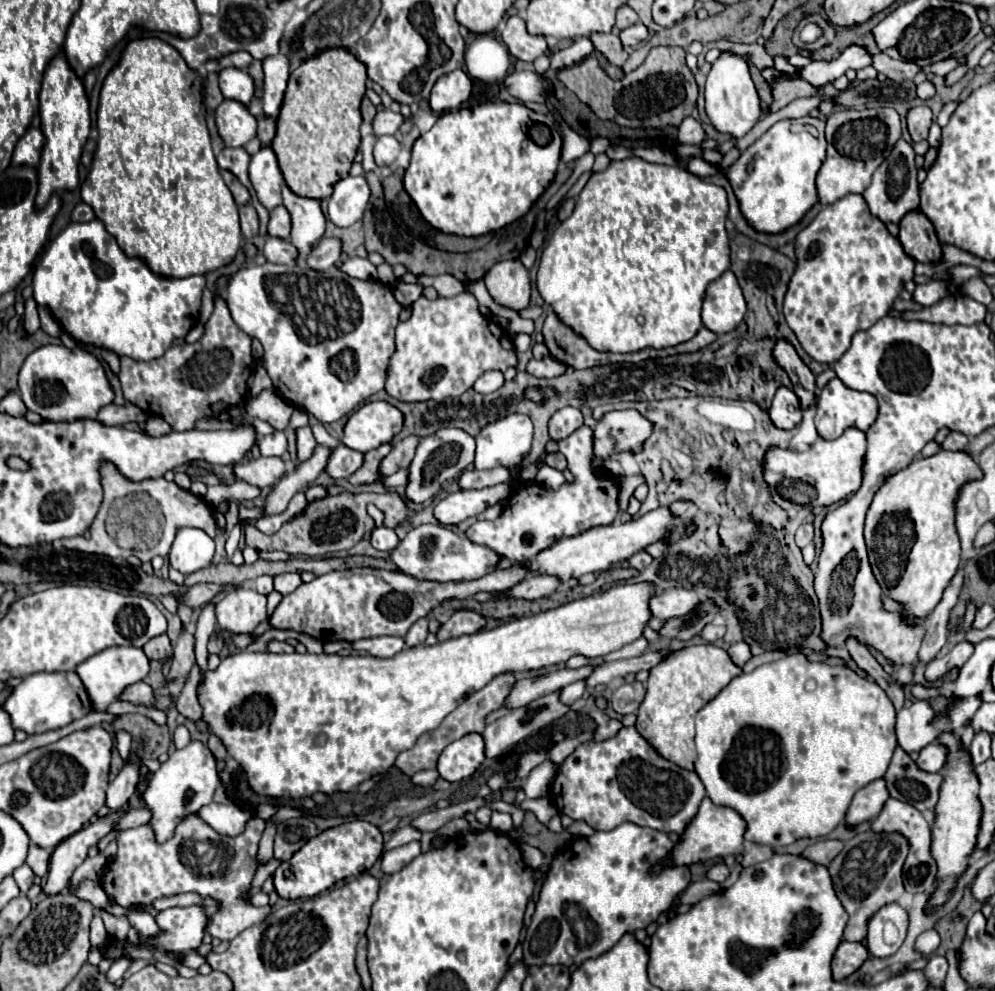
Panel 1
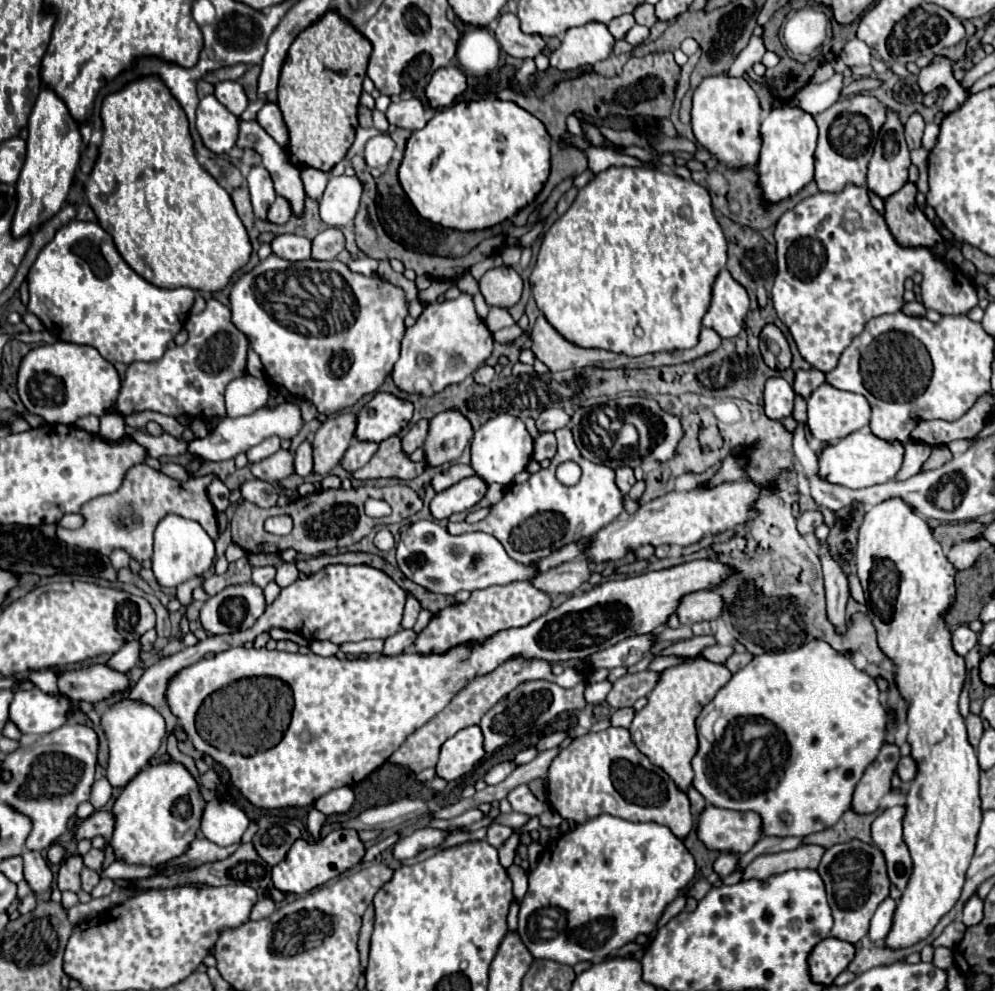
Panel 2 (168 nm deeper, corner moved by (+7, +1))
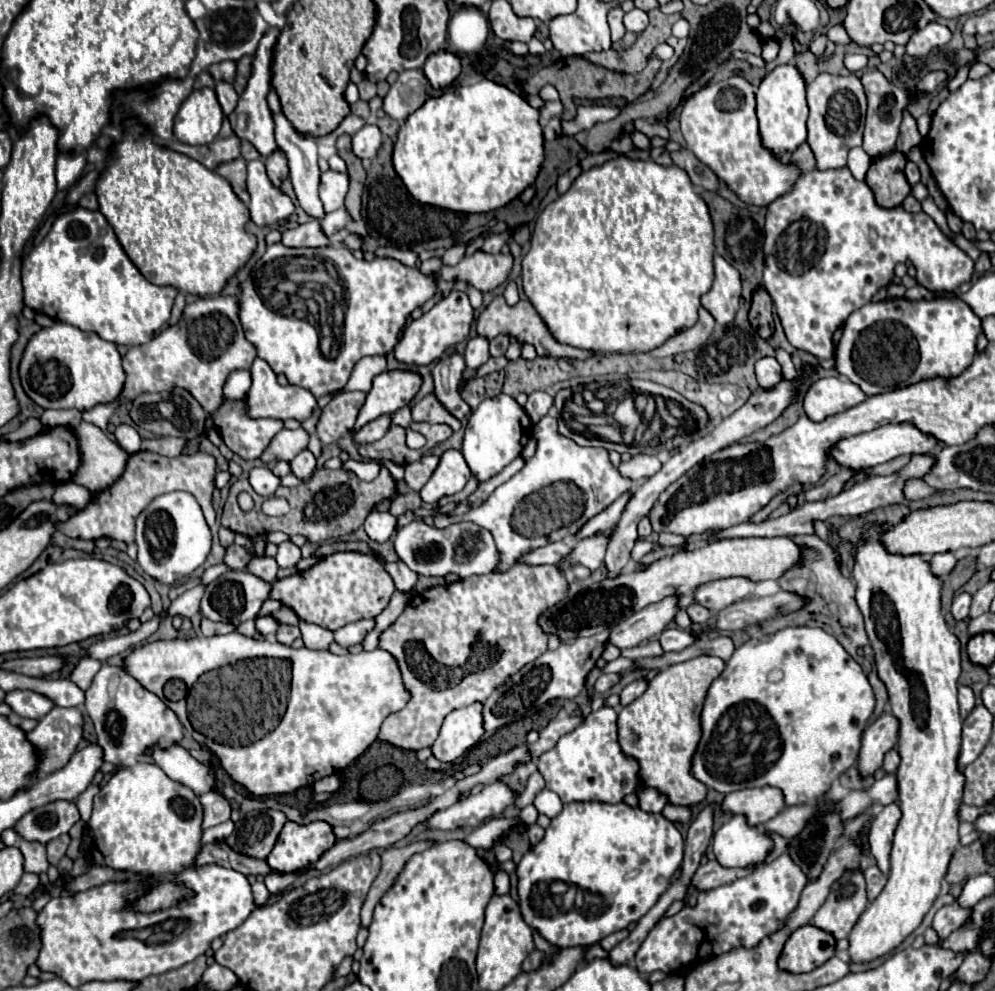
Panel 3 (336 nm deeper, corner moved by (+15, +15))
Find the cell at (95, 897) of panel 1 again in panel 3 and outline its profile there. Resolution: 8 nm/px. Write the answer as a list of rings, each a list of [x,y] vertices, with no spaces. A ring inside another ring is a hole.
[[[63,834],[63,836],[59,836],[59,838],[55,838],[55,840],[51,840],[47,844],[47,856],[49,856],[49,862],[53,866],[57,866],[59,860],[65,856],[65,850],[69,846],[69,840],[71,840],[69,834]]]

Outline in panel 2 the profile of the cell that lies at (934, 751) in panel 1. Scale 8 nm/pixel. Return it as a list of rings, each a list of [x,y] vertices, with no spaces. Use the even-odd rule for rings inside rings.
[[[905,756],[905,758],[899,760],[897,770],[899,770],[899,776],[901,776],[903,782],[911,782],[917,774],[917,762],[913,760],[913,756]]]

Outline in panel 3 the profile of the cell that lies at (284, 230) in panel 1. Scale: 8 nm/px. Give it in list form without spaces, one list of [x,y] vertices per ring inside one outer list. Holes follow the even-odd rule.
[[[275,150],[273,154],[269,154],[265,158],[265,166],[267,166],[267,176],[273,184],[281,186],[281,182],[289,176],[289,168],[287,168],[287,156],[283,154],[283,150]]]

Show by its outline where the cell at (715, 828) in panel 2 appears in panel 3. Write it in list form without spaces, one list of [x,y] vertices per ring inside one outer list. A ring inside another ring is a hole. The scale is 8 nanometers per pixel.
[[[763,786],[763,788],[749,788],[737,790],[725,796],[723,810],[733,814],[745,814],[749,824],[763,826],[767,820],[775,818],[785,808],[785,798],[779,788]]]

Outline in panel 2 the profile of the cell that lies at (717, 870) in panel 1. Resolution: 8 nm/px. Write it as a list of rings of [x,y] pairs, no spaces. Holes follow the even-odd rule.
[[[721,854],[715,864],[713,864],[713,870],[719,874],[719,876],[729,876],[737,866],[737,858],[733,854]]]

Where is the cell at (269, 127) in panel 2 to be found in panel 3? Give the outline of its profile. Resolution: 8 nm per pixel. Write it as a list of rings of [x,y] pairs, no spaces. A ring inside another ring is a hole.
[[[275,114],[273,118],[275,118],[275,140],[277,140],[277,146],[289,156],[291,182],[293,182],[299,206],[305,210],[307,216],[321,220],[325,216],[325,210],[323,210],[323,204],[321,204],[321,200],[317,196],[317,186],[319,186],[319,174],[321,172],[319,172],[319,166],[317,166],[317,144],[315,144],[315,138],[299,134],[293,128],[293,124],[283,114]]]

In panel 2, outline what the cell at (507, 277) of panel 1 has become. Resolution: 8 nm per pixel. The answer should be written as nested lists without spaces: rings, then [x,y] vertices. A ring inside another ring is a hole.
[[[499,266],[483,274],[479,282],[479,290],[489,306],[511,308],[521,298],[523,280],[511,266]]]

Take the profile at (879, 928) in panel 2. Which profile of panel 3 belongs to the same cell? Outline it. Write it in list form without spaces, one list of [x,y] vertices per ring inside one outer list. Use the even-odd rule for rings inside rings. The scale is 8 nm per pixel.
[[[869,864],[863,870],[863,876],[865,876],[865,882],[867,882],[867,896],[869,896],[869,900],[875,900],[879,896],[879,892],[883,890],[885,882],[887,882],[887,876],[875,864]]]

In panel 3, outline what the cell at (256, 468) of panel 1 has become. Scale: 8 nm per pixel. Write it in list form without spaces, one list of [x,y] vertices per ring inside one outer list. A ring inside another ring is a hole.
[[[303,428],[297,430],[281,430],[269,444],[269,448],[263,452],[263,462],[275,462],[285,460],[291,462],[299,452],[303,452],[309,444],[309,432]]]

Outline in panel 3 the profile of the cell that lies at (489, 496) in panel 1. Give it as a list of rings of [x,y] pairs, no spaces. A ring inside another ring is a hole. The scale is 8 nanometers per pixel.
[[[455,448],[445,450],[441,454],[439,466],[435,468],[429,482],[419,490],[419,496],[427,504],[437,504],[443,496],[451,496],[463,490],[471,476],[471,470],[463,458],[463,454]]]

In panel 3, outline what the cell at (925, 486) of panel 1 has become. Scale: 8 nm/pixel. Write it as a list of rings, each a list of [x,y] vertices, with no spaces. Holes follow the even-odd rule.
[[[877,540],[859,542],[853,580],[857,584],[857,604],[865,616],[865,630],[875,652],[877,674],[889,692],[889,706],[901,722],[901,764],[897,770],[897,782],[903,816],[895,830],[891,872],[883,892],[865,908],[849,932],[849,962],[865,964],[893,952],[911,932],[917,930],[923,916],[933,906],[941,890],[941,880],[945,878],[951,854],[959,844],[957,808],[961,804],[965,776],[957,768],[957,748],[961,744],[963,726],[957,704],[957,678],[961,674],[959,640],[947,628],[941,614],[941,580],[931,574],[929,562],[925,562],[921,556],[893,556],[885,552]]]

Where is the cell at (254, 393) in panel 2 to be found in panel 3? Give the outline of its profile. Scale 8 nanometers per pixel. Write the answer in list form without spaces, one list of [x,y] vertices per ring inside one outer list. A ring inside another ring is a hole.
[[[237,370],[237,372],[231,372],[229,380],[225,382],[223,394],[229,400],[239,400],[249,392],[249,388],[251,388],[251,374],[247,370]]]

